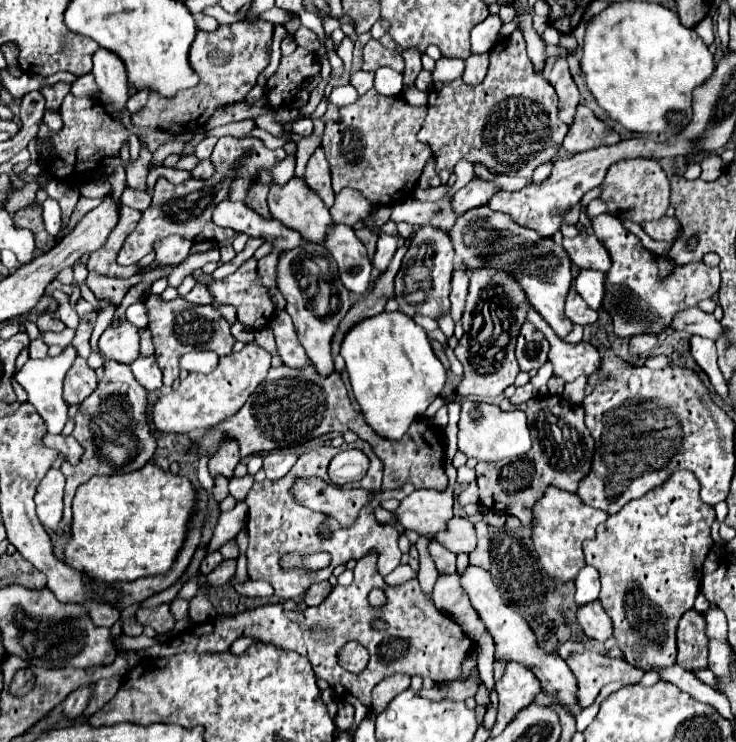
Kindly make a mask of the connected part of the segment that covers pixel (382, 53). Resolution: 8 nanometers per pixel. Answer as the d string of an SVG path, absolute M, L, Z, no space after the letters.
M369 40L367 46L365 46L363 70L365 72L375 72L381 66L389 66L397 72L403 72L403 58L397 50L387 50L377 40Z

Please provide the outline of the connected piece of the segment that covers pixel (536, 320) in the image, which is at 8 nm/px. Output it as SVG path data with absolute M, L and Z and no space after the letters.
M535 308L529 310L527 322L533 322L537 326L537 330L541 330L545 334L545 338L549 340L549 344L551 344L549 362L555 366L555 376L561 376L567 382L573 382L577 376L589 378L593 372L597 372L601 368L601 354L597 352L597 348L593 344L585 344L585 342L575 344L575 346L567 344L535 312Z

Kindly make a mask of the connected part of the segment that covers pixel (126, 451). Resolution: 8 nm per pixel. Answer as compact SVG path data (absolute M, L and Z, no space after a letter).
M105 360L105 378L99 382L97 390L79 406L79 412L75 414L75 430L73 430L73 438L83 446L83 456L81 462L71 466L71 464L61 464L61 472L67 478L67 486L65 486L65 512L63 512L63 520L65 524L71 524L71 500L75 496L75 490L87 482L89 478L97 476L97 474L127 474L127 472L135 472L139 468L143 468L153 452L155 452L155 438L149 432L147 426L147 392L145 388L135 380L131 368L127 364L115 362L115 360Z

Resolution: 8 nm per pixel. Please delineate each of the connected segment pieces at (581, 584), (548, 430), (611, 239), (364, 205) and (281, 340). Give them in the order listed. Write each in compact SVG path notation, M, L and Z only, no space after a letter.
M585 566L581 568L581 572L575 578L575 604L581 608L593 600L599 598L599 572L593 566Z
M563 396L549 398L533 398L525 404L513 406L507 398L499 404L501 410L519 408L527 414L529 430L533 438L533 448L527 456L519 460L501 460L501 462L479 462L477 468L477 484L479 484L479 502L495 512L503 512L509 516L517 516L521 524L531 524L533 506L543 498L547 486L555 486L565 492L577 492L579 482L591 472L595 440L583 422L583 406L577 410Z
M613 214L587 216L595 236L609 248L613 256L613 266L605 276L605 304L603 308L613 318L615 334L621 338L631 338L641 332L651 332L651 322L659 322L665 326L679 310L697 306L699 300L711 298L719 290L719 268L709 268L703 262L691 262L685 266L677 266L673 274L665 280L657 274L657 260L653 254L643 248L637 236L627 232L621 220Z
M343 188L335 196L335 204L331 208L331 216L333 216L333 222L335 224L353 226L361 218L367 220L373 210L375 210L375 204L371 204L365 196L361 196L359 190Z
M277 310L275 312L275 316L271 320L271 328L275 332L277 352L279 352L279 356L281 356L285 366L303 368L305 364L309 364L309 358L305 356L305 350L297 340L297 332L295 332L293 320L285 310Z

